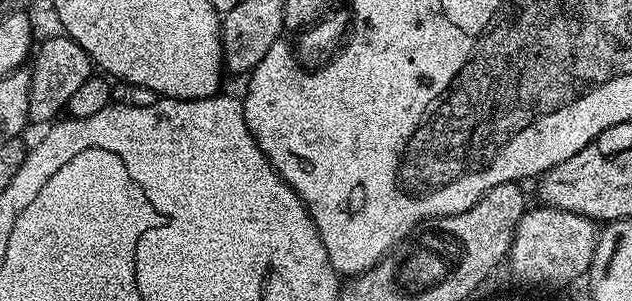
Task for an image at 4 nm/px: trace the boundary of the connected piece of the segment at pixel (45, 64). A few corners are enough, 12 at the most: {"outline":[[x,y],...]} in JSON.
{"outline":[[72,38],[34,47],[29,119],[51,124],[93,77]]}

